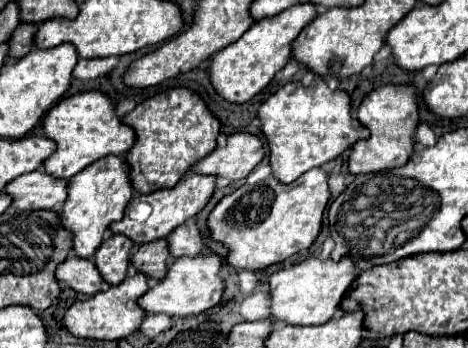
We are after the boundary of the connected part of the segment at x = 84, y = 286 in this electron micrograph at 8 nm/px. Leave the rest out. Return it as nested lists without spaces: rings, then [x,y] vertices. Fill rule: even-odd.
[[[70,255],[64,263],[60,263],[56,269],[56,279],[66,281],[74,291],[84,295],[96,295],[104,285],[104,279],[98,275],[94,261],[76,259],[76,255]]]

